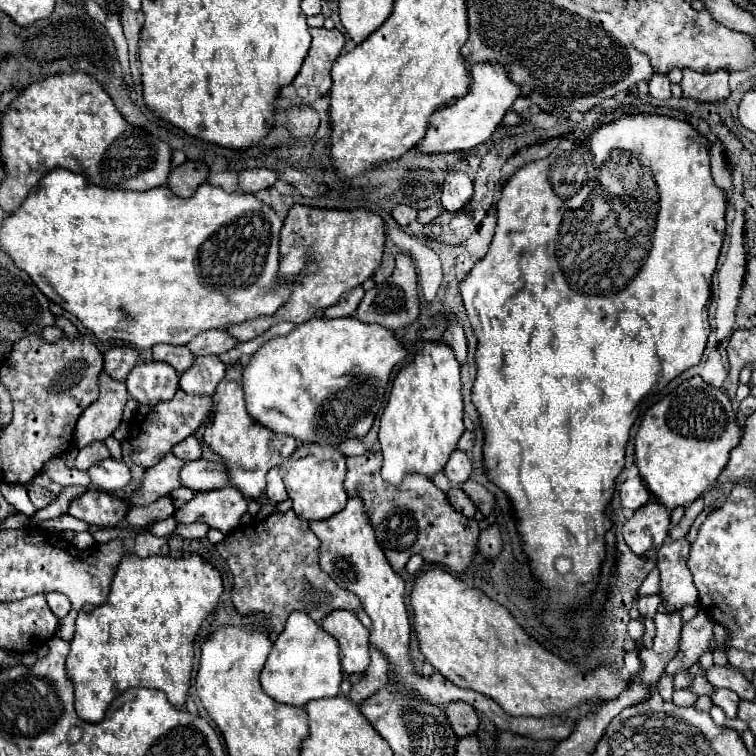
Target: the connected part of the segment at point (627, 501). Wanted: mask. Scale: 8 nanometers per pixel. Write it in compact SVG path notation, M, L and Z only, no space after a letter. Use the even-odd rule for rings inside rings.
M634 477L634 479L624 481L624 485L620 489L620 497L622 497L622 507L624 509L636 511L650 501L650 491L640 477Z

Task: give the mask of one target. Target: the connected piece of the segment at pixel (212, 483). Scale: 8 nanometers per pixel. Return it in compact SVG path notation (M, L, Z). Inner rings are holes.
M196 459L184 465L184 469L180 471L180 481L192 491L220 489L228 485L228 471L220 461Z

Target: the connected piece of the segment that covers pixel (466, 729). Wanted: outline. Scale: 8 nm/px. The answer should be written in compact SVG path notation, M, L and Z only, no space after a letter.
M450 703L446 707L446 717L458 737L474 735L478 729L478 715L468 703Z

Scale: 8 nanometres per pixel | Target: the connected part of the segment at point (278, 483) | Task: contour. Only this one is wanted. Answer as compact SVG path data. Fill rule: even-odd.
M276 467L268 471L266 481L268 481L268 485L266 485L266 497L268 497L270 501L280 503L280 501L286 501L286 499L288 499L286 489L284 489L284 483L282 483L282 477L280 477L280 473L278 473Z

